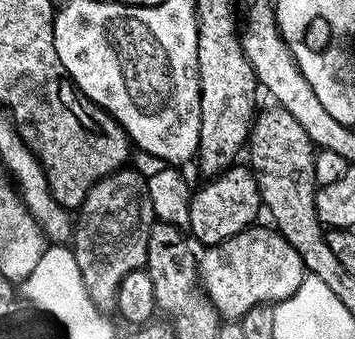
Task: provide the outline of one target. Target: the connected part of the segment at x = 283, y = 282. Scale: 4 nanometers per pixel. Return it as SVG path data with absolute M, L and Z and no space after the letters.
M252 225L224 243L206 248L198 256L199 285L224 320L242 319L253 305L277 304L303 284L305 268L301 253L297 253L297 249L293 249L278 231L270 226L259 226Z

